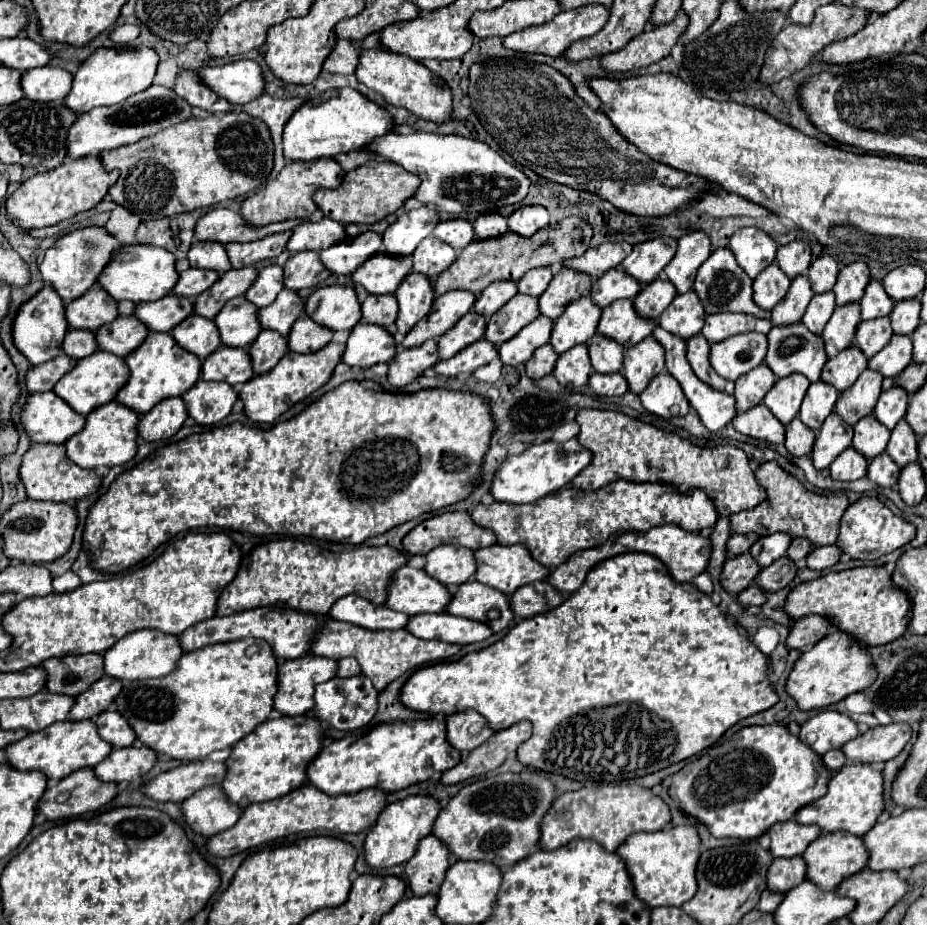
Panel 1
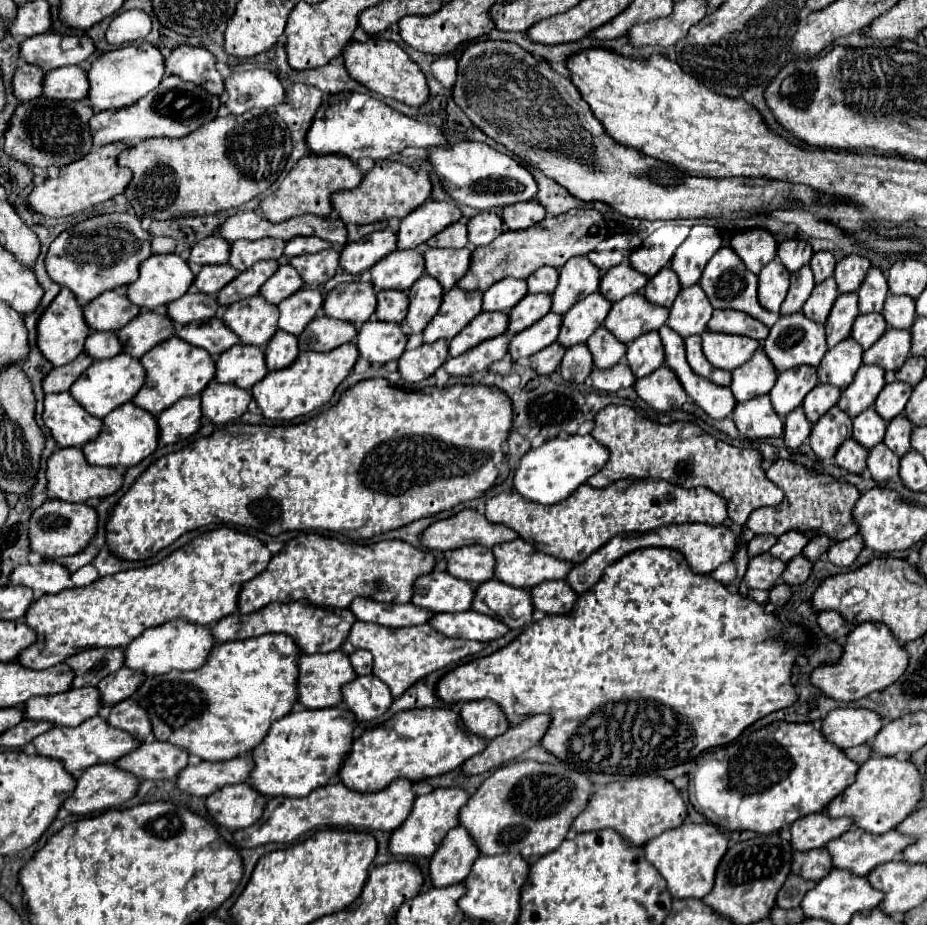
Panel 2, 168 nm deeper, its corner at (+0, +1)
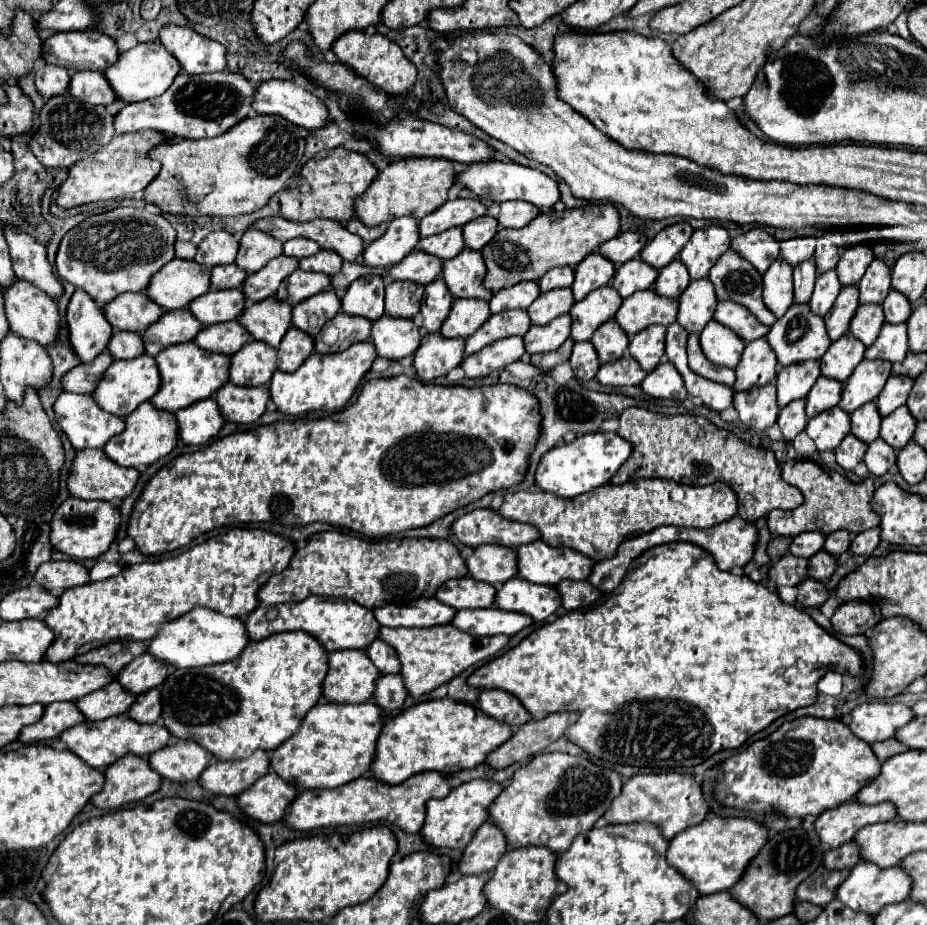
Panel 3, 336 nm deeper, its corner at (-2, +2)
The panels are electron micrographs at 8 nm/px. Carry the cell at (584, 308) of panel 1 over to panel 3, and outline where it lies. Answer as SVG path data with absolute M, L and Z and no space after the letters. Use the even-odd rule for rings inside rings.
M610 285L592 291L588 297L574 303L570 309L570 317L572 317L570 337L574 341L590 341L598 325L612 319L620 305L622 305L622 297Z

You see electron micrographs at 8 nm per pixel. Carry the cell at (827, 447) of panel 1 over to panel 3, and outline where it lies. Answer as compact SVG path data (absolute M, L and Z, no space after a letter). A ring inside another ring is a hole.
M838 407L812 417L806 425L806 433L816 443L818 451L834 451L840 441L850 433L850 415Z

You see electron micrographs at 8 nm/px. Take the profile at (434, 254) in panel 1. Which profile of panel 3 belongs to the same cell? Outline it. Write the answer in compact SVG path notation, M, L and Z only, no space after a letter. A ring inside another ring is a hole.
M464 249L458 257L442 263L442 277L454 297L478 297L490 301L492 291L482 287L486 267L480 251Z

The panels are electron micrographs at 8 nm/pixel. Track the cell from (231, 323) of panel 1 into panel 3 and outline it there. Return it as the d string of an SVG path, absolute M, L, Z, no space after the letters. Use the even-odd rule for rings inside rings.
M266 297L258 303L248 305L238 321L244 325L244 329L248 329L254 339L278 347L280 339L290 327L290 311L292 307L286 301Z

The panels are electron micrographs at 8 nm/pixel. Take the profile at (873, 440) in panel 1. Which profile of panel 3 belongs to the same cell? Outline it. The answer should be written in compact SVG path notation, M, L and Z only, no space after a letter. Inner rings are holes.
M874 403L856 409L856 413L852 413L850 419L852 419L852 435L862 439L864 443L872 443L874 439L878 439L882 417Z

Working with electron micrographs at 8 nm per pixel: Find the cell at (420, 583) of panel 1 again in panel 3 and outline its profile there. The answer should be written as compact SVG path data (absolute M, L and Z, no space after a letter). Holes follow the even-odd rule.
M460 577L446 581L438 591L436 599L454 607L454 609L478 609L478 607L492 607L496 595L496 587L476 581L472 577Z

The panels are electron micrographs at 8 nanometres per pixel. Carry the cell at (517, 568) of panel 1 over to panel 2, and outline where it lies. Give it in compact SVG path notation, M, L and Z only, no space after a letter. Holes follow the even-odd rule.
M518 538L492 548L496 556L494 576L510 586L534 588L546 580L566 580L574 564L538 552L530 542Z

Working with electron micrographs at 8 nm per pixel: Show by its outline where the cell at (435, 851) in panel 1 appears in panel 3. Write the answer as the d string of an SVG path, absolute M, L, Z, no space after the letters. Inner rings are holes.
M486 821L484 825L480 825L472 841L462 851L462 857L458 861L458 871L462 875L488 873L506 851L508 847L506 847L504 835L496 825Z

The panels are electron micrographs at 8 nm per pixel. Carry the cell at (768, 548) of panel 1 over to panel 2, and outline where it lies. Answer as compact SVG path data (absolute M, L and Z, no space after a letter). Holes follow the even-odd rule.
M786 532L778 540L778 544L770 550L770 554L774 554L774 558L782 558L782 562L790 562L794 556L802 554L806 544L808 538L802 532Z

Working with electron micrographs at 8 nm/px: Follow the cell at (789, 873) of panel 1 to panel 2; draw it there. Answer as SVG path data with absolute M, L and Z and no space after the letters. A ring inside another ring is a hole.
M826 848L796 852L792 862L792 872L806 880L822 880L832 870L832 856Z

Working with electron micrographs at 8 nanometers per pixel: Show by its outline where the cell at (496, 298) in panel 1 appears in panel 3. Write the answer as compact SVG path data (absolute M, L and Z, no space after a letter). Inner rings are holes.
M522 281L494 293L490 299L490 311L500 313L504 309L528 309L538 295L540 295L540 289L536 281Z

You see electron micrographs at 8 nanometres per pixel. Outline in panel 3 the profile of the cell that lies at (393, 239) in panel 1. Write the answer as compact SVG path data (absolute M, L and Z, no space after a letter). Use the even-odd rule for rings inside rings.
M454 199L440 205L440 209L420 219L420 239L442 233L450 227L462 227L468 221L486 213L486 207L478 199Z

